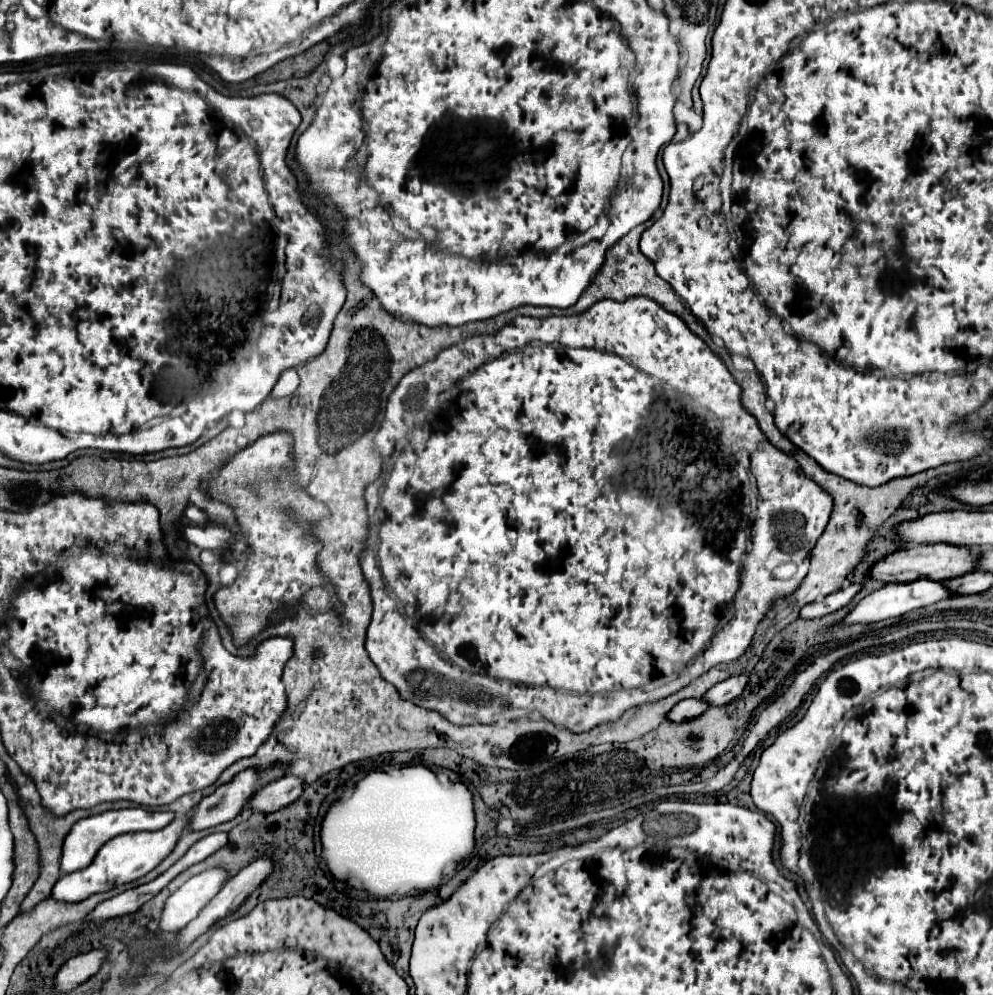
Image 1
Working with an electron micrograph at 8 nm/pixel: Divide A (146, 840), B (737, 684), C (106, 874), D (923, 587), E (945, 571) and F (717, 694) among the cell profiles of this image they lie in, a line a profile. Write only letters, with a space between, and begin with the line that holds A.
A C
B F
D
E

